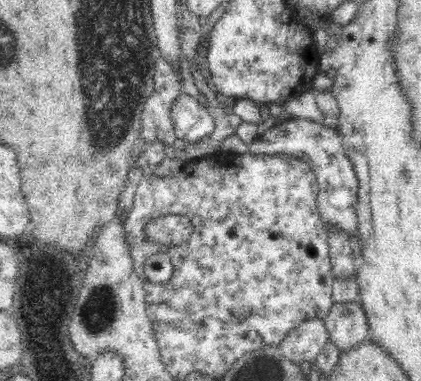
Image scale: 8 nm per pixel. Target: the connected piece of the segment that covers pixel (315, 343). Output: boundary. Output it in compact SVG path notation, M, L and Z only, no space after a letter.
M324 318L308 319L298 328L285 335L279 347L286 359L298 364L304 361L313 362L326 347L329 341L329 331Z

